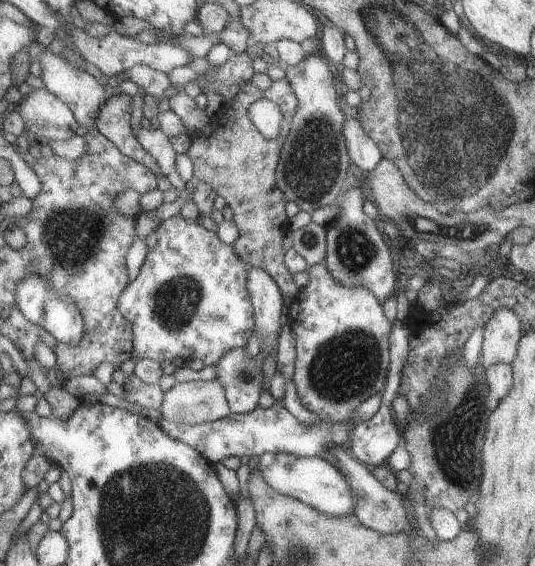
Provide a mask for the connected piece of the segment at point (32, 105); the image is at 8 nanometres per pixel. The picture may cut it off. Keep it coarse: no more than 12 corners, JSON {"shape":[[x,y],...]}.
{"shape":[[45,88],[18,103],[24,129],[41,141],[75,136],[72,111]]}

